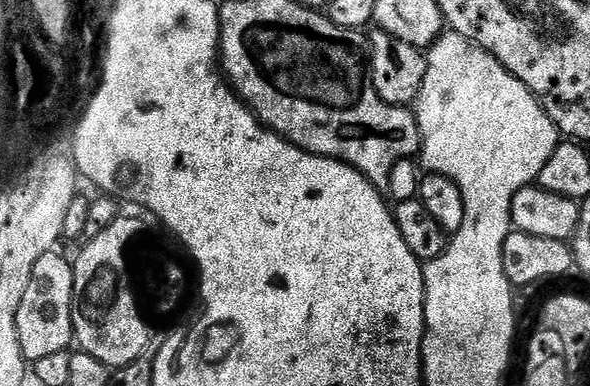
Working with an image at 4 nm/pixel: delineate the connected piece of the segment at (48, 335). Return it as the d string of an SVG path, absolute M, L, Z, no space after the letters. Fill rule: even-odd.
M49 251L31 269L31 281L27 281L27 293L19 301L17 332L19 345L26 360L35 364L51 353L63 353L74 346L73 337L73 264L67 258Z

